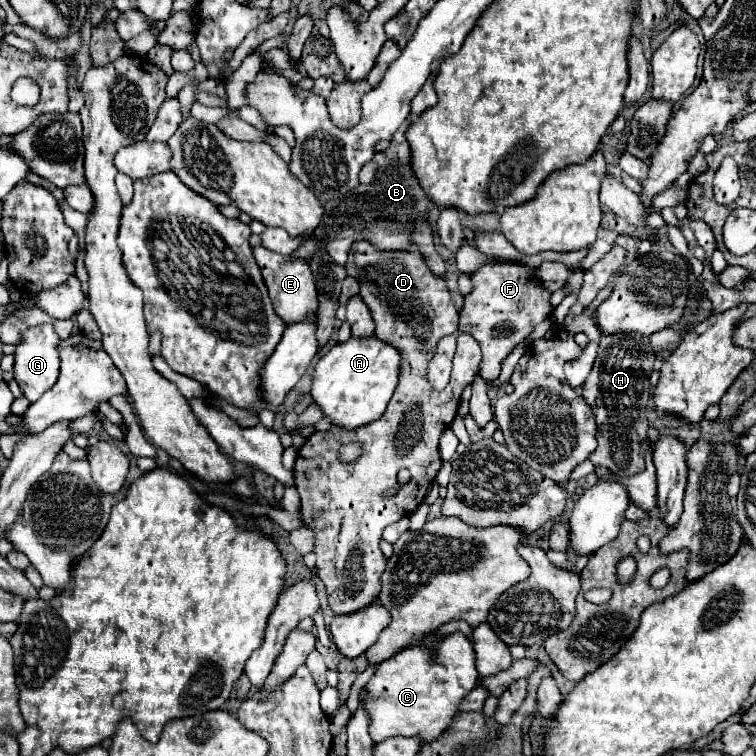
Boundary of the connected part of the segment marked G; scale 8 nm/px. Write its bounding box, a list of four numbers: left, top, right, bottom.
[14,324,60,402]

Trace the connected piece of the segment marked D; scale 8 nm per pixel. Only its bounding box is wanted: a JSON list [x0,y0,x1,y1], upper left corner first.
[294,240,482,614]

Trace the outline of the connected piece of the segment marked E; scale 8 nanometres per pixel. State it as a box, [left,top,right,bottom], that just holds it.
[254,246,318,324]

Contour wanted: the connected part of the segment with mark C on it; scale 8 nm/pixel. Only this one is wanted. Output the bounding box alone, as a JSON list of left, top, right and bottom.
[366,632,480,744]

